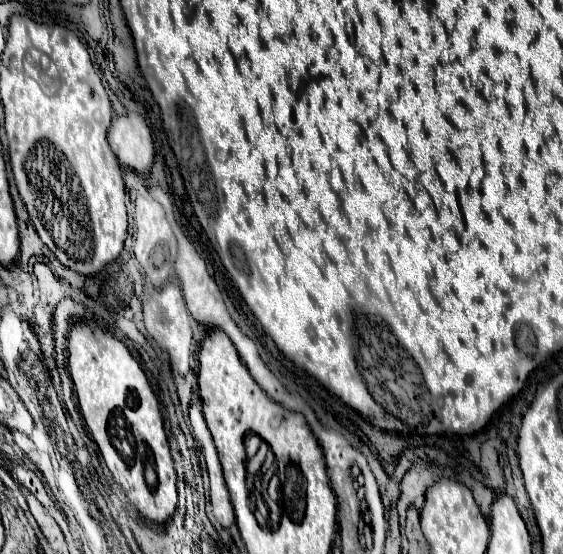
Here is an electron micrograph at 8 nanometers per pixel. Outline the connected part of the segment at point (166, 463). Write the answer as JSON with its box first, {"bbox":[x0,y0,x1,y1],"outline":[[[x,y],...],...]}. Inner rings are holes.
{"bbox":[68,322,178,522],"outline":[[[84,322],[72,326],[68,352],[68,370],[74,380],[80,412],[114,480],[124,488],[128,500],[140,514],[154,522],[168,520],[178,502],[176,470],[164,432],[160,404],[140,362],[130,354],[126,344],[108,330]],[[148,476],[150,486],[146,482]]]}

